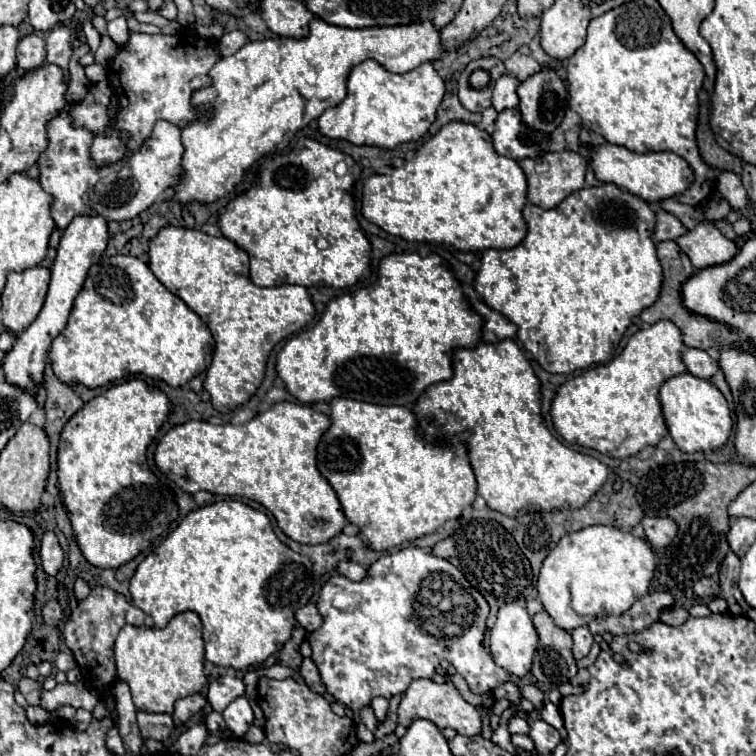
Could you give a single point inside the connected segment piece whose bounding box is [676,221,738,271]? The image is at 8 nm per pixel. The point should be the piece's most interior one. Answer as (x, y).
(706, 246)

